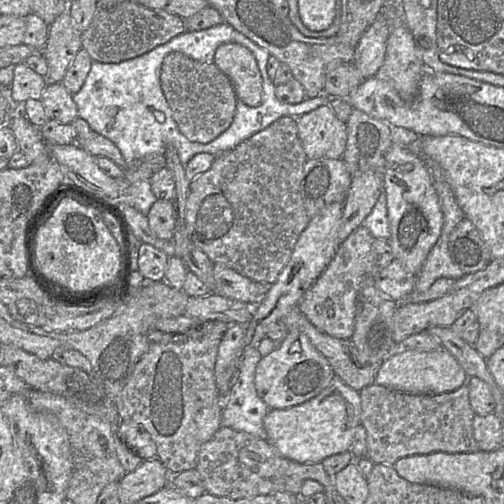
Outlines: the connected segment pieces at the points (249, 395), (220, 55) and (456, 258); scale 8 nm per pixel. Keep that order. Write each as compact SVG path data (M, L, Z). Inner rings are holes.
M256 347L247 348L242 352L238 363L238 378L228 395L222 398L221 427L246 432L267 441L263 420L270 408L258 397L254 384L255 370L260 359L261 355Z
M237 43L217 47L213 63L232 82L236 97L250 107L262 100L262 78L252 52Z
M467 218L461 220L450 233L448 249L452 261L465 275L482 270L492 260L479 231Z

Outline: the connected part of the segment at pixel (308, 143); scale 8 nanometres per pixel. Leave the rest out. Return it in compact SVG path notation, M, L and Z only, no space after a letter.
M329 105L319 106L297 117L297 127L307 160L317 158L342 158L347 142L347 125L336 117Z

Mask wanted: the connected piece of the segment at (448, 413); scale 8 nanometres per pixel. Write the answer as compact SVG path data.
M467 382L455 391L437 395L412 395L376 384L363 388L359 393L361 425L367 434L367 458L374 464L394 466L397 460L401 458L434 452L465 453L479 451L473 437L472 424L475 413L470 406Z

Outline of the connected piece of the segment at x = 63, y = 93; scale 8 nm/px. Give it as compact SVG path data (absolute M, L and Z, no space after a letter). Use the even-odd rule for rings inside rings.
M48 82L40 101L50 120L70 124L78 117L78 109L73 100L73 94L62 83Z

